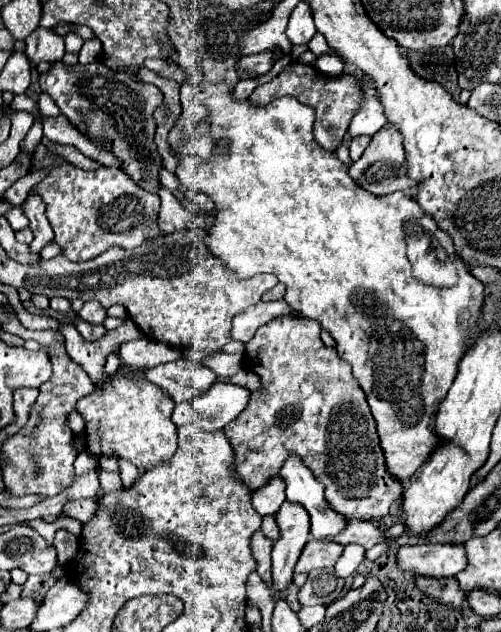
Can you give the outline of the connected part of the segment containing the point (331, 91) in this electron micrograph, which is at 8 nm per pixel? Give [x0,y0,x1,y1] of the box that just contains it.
[250,62,364,152]

